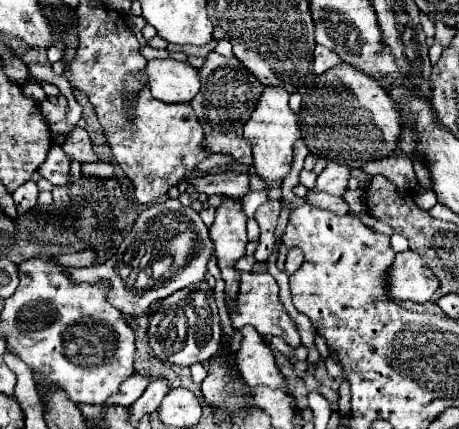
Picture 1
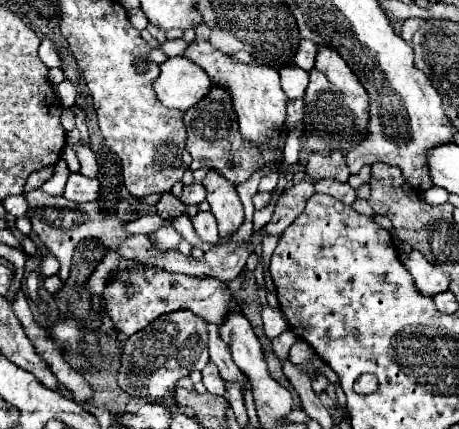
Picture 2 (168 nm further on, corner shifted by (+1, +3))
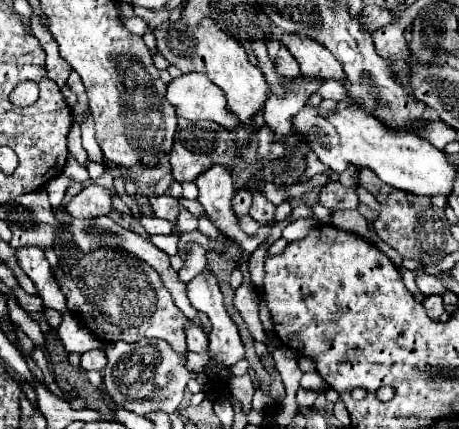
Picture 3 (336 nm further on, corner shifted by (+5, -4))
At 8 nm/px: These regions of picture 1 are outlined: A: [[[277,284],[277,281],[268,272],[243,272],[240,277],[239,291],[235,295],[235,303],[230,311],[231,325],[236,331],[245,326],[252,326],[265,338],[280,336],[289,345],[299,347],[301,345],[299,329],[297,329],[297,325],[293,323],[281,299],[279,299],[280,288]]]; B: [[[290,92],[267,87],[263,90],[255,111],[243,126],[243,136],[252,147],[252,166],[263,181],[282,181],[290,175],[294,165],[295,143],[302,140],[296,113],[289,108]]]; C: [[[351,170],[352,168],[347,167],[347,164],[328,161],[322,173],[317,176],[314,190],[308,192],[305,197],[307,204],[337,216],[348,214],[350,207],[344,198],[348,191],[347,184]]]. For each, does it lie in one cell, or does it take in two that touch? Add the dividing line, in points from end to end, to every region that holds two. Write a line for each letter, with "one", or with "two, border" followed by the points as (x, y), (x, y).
A: one
B: one
C: two, border (314, 190), (337, 194), (343, 198)

